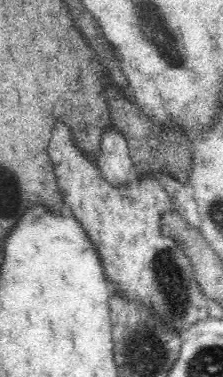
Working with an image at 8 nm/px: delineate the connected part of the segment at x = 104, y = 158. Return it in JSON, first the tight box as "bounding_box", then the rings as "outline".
{"bounding_box":[99,129,134,186],"outline":[[[117,129],[105,131],[101,136],[101,153],[99,154],[99,174],[109,184],[115,186],[128,186],[134,174],[134,166],[125,136]]]}

